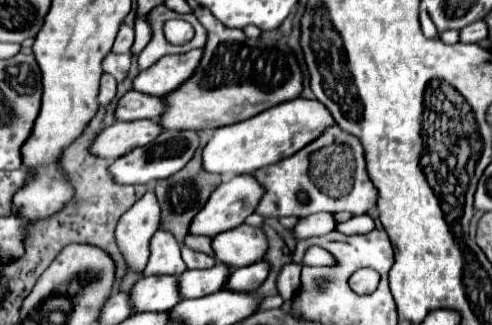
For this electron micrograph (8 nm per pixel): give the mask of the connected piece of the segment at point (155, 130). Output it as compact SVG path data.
M131 120L131 122L117 122L101 132L91 144L91 152L95 156L103 156L115 160L127 154L133 148L147 146L163 132L159 120Z

